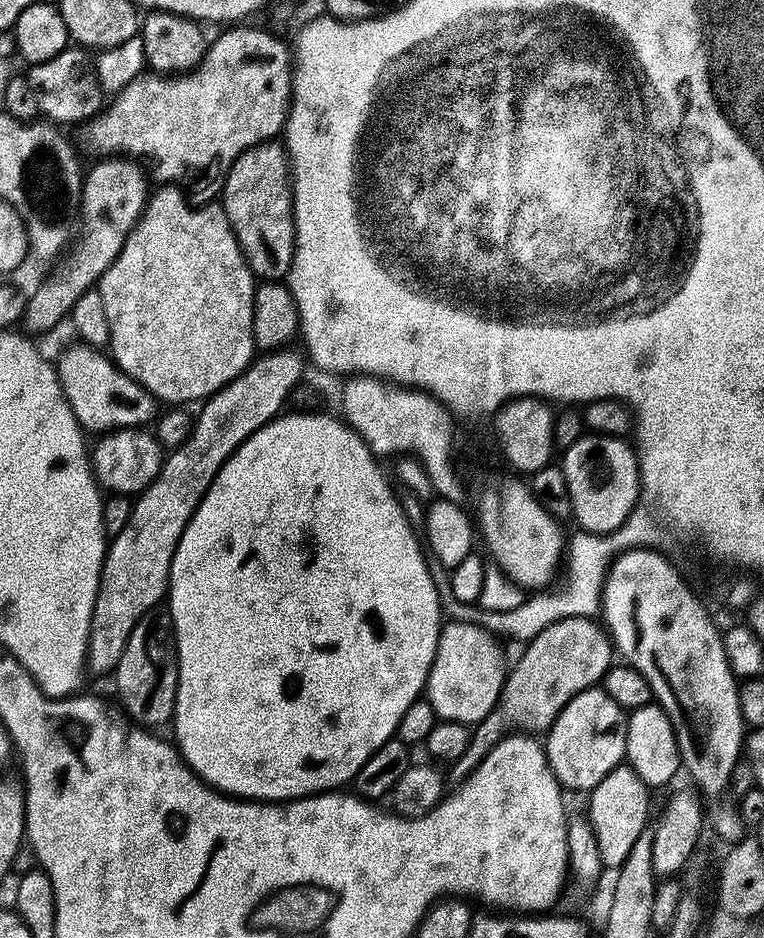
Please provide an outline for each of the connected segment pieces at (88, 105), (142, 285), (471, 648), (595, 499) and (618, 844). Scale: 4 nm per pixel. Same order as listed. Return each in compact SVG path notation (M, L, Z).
M69 46L46 62L31 65L27 71L26 78L34 90L34 98L38 102L40 112L48 115L45 117L49 121L60 126L76 123L79 125L93 119L101 111L102 89L96 78L94 60L83 47Z
M160 186L149 195L140 221L126 238L118 258L114 258L98 281L102 306L106 306L106 322L110 322L111 359L157 401L172 400L168 402L176 406L188 402L184 400L207 400L252 363L252 303L257 286L226 218L223 203L195 208L183 194L179 187Z
M471 622L445 623L440 629L434 662L430 666L426 685L426 700L432 703L440 720L453 720L459 724L479 724L494 706L504 688L506 664L501 641L484 628Z
M585 434L574 446L563 449L562 456L572 503L571 519L577 520L583 531L593 534L607 534L621 528L640 495L640 461L633 445L618 436Z
M627 763L610 770L610 774L606 774L606 778L602 778L602 782L592 788L587 797L589 800L586 815L592 823L594 838L598 842L600 863L605 869L620 869L634 842L638 842L638 838L649 827L648 795L648 785L642 782L642 778L638 778L638 774L634 774L634 770Z

